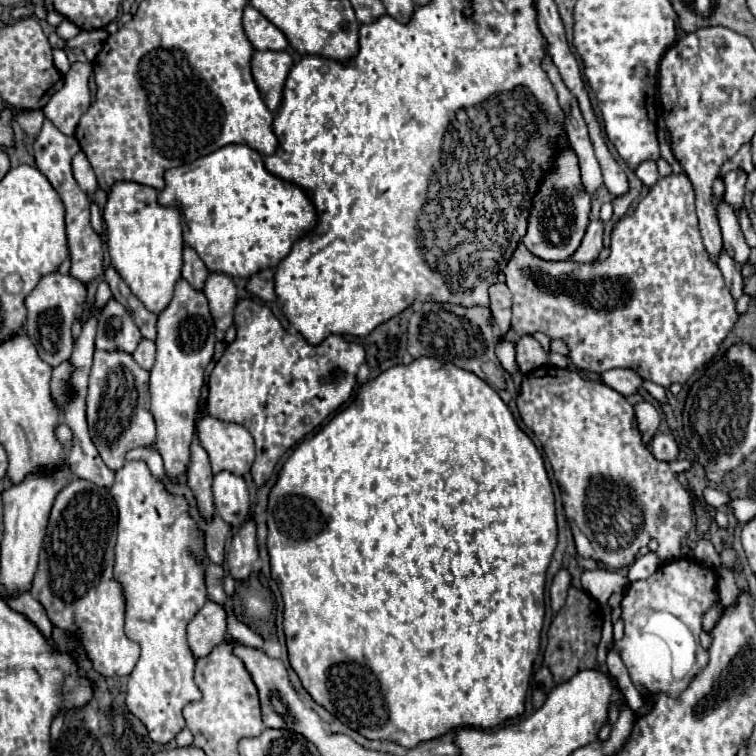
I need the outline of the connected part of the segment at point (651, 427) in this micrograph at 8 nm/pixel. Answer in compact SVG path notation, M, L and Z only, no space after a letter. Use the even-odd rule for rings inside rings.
M641 400L635 404L635 416L639 420L639 430L641 430L641 436L645 438L645 444L649 444L651 436L657 432L657 426L659 426L659 414L657 410L653 408L653 404Z

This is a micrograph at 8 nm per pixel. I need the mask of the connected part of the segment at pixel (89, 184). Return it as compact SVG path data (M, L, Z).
M77 152L73 156L73 176L77 180L77 184L81 186L83 192L87 192L89 196L95 192L95 186L97 186L97 180L95 180L95 174L93 174L93 168L89 164L89 160L85 158L83 152Z

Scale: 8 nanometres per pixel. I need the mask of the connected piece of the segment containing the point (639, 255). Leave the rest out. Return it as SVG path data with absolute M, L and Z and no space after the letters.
M671 172L669 176L661 176L657 180L657 184L639 200L637 208L627 214L625 218L619 220L619 224L615 226L613 234L611 234L611 254L607 256L607 260L597 262L597 264L577 264L571 260L563 260L563 262L547 262L541 260L537 256L533 256L523 244L517 248L517 254L513 254L513 258L509 260L509 266L505 268L505 276L507 276L507 286L513 294L513 318L511 318L511 326L519 336L527 336L533 332L543 332L549 338L559 338L569 346L569 358L573 360L573 364L581 370L589 370L589 372L603 372L603 370L611 370L611 368L631 368L635 370L643 380L651 380L655 384L661 384L663 388L669 388L669 384L673 382L687 382L689 376L701 368L703 364L707 364L719 350L721 340L729 334L729 330L733 328L733 324L737 322L739 314L737 314L737 302L731 296L731 292L725 286L723 274L719 270L719 266L711 260L709 252L703 246L703 238L699 232L699 222L697 222L697 214L695 214L695 206L693 206L693 186L689 182L689 178L685 174L675 174Z

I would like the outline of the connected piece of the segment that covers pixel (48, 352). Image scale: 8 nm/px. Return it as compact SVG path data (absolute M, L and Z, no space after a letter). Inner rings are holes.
M53 272L41 278L35 290L25 298L25 306L27 306L27 336L35 344L39 358L49 366L57 366L63 360L69 360L73 352L71 336L73 322L83 320L89 312L87 286L69 274Z

